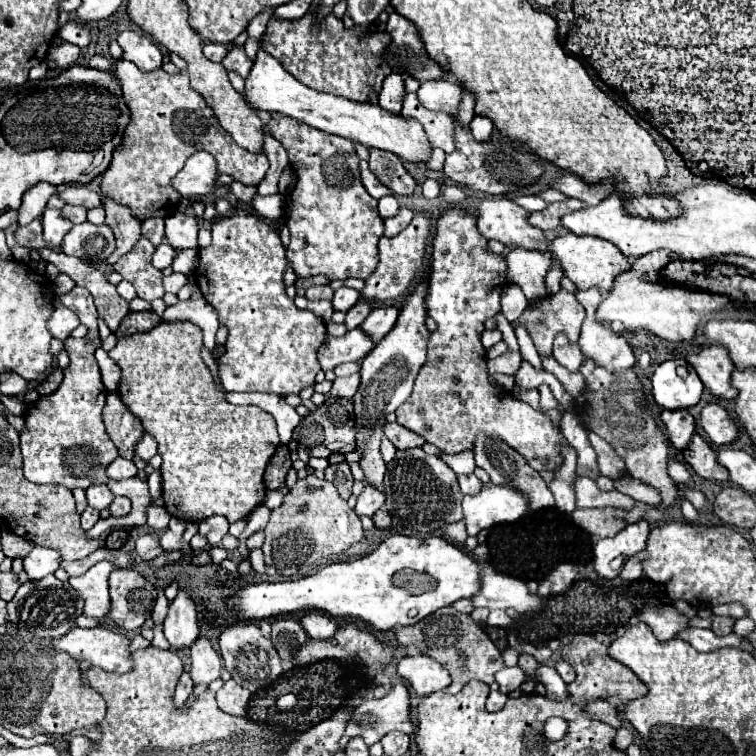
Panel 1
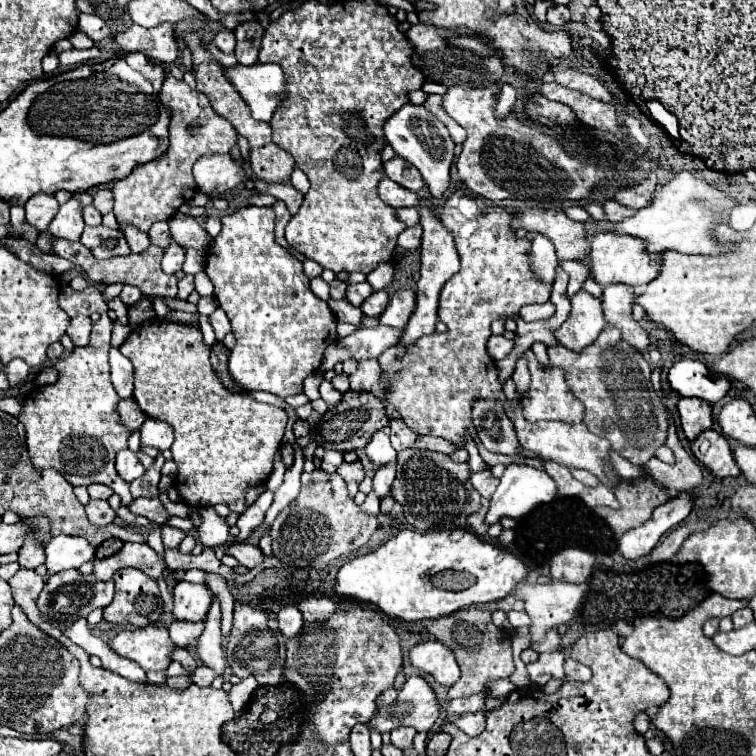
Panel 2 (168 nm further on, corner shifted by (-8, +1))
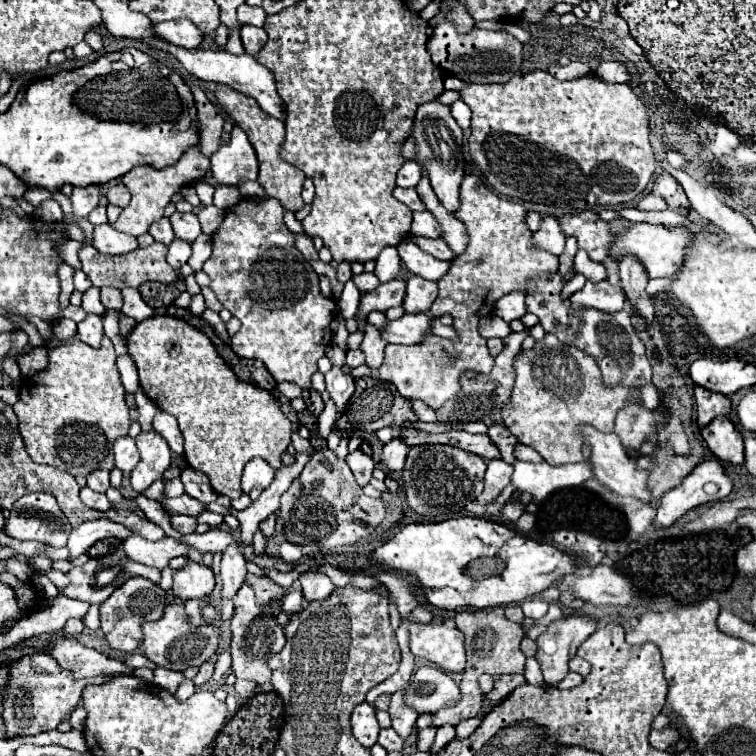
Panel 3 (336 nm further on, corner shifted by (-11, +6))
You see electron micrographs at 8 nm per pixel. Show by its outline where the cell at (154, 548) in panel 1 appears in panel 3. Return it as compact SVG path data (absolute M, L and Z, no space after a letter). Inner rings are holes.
M172 516L172 528L176 528L180 534L192 534L196 530L196 518L192 516Z

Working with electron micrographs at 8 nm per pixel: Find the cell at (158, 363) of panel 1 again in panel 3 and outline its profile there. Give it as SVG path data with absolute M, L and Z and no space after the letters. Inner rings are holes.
M152 316L134 326L134 330L126 338L128 354L138 366L140 386L146 396L164 412L172 414L184 436L184 458L194 468L204 472L210 478L212 490L216 494L224 494L228 498L240 498L240 476L244 466L252 458L264 458L274 470L282 466L282 454L290 444L292 424L284 414L278 400L274 400L272 392L242 382L234 376L234 372L224 364L212 346L210 338L188 322L174 316Z

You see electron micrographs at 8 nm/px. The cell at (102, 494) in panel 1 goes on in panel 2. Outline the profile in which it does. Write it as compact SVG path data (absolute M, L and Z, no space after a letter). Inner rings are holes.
M93 483L93 485L89 485L87 489L89 489L89 497L91 497L91 499L109 499L109 497L113 495L113 489L109 489L107 485L97 485L97 483Z

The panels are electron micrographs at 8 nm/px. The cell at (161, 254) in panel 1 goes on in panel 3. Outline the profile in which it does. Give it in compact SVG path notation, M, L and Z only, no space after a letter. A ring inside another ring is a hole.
M174 238L172 244L168 246L168 264L176 270L180 270L182 264L188 262L190 258L190 252L192 252L192 246L180 238Z

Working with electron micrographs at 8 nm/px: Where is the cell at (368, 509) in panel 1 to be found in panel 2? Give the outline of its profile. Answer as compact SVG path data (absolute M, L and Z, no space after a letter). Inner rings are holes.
M383 465L375 471L373 477L373 491L383 499L391 493L391 483L395 479L395 465Z

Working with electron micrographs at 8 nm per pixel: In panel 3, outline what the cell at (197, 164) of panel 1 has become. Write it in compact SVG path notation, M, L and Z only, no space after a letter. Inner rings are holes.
M234 126L230 142L220 146L210 160L212 160L210 174L218 184L238 186L240 182L258 178L256 152L240 126Z

